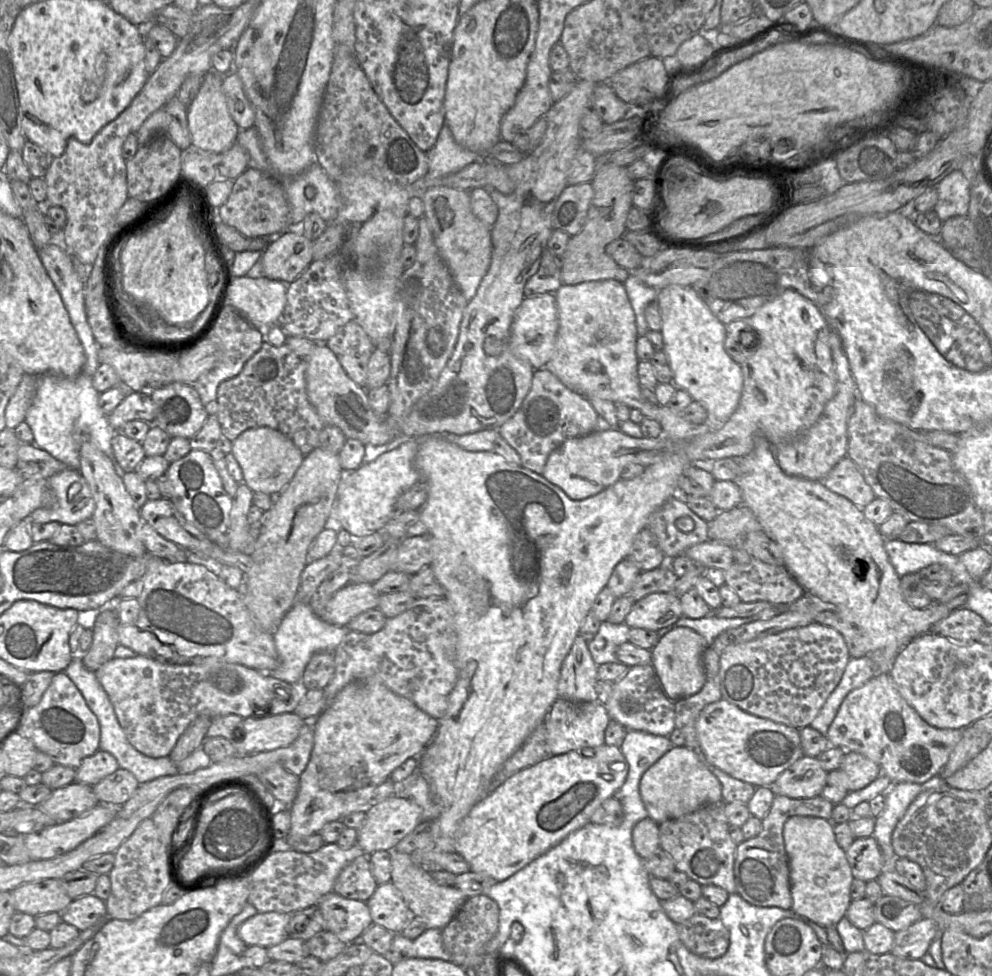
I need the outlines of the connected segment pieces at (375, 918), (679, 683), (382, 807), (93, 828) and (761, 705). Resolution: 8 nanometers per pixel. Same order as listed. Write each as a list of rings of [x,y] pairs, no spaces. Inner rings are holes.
[[[391,881],[378,885],[366,904],[373,924],[383,926],[394,934],[401,932],[411,918],[416,917]]]
[[[678,627],[664,635],[651,649],[651,665],[655,669],[661,687],[666,696],[676,702],[698,693],[705,684],[703,652],[709,647],[705,639],[687,627]]]
[[[390,796],[365,810],[357,845],[370,856],[379,850],[392,851],[423,821],[423,809],[413,800]]]
[[[99,803],[72,820],[23,835],[31,860],[51,859],[72,851],[109,824],[121,806]]]
[[[818,623],[727,647],[720,655],[722,699],[752,715],[796,729],[810,726],[850,659],[842,635]]]

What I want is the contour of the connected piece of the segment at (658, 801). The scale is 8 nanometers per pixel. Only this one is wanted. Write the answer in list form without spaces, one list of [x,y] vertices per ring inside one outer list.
[[[674,746],[642,776],[640,796],[648,817],[657,824],[690,814],[706,804],[722,800],[722,787],[717,777],[700,761],[698,754],[686,746]]]

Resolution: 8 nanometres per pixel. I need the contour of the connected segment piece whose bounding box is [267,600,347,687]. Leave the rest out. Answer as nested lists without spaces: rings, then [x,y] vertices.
[[[296,600],[273,632],[280,664],[275,670],[267,673],[277,679],[301,687],[305,668],[313,654],[334,652],[346,634],[345,626],[333,625],[323,621],[313,613],[307,602]]]

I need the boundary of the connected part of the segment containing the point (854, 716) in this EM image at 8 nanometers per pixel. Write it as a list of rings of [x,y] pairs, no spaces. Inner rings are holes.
[[[881,673],[844,698],[826,737],[831,746],[860,753],[875,762],[892,784],[921,784],[940,774],[962,735],[962,728],[940,729],[924,721],[902,697],[890,673]]]

